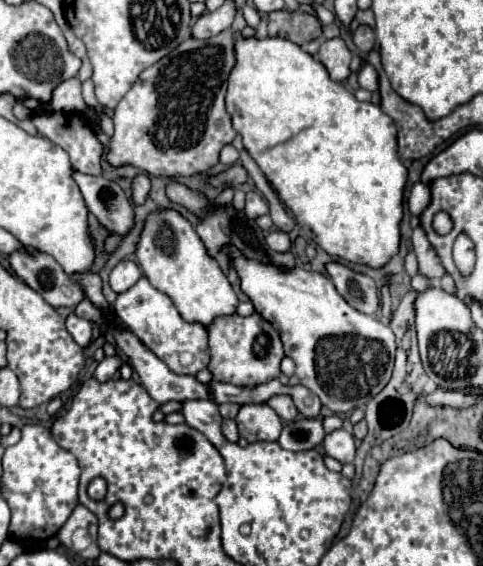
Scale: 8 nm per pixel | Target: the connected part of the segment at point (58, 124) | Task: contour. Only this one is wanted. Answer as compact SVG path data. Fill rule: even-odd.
M48 113L34 115L32 123L40 135L48 137L54 145L60 145L70 155L74 169L88 175L100 175L100 157L104 145L96 139L84 117Z

